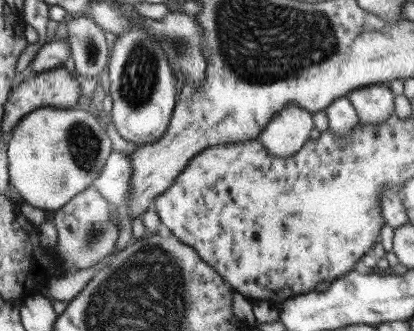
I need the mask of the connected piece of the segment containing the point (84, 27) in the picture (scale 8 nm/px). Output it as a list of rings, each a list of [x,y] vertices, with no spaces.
[[[69,18],[67,43],[75,71],[82,77],[97,77],[105,70],[109,58],[107,42],[101,28],[91,19]]]

